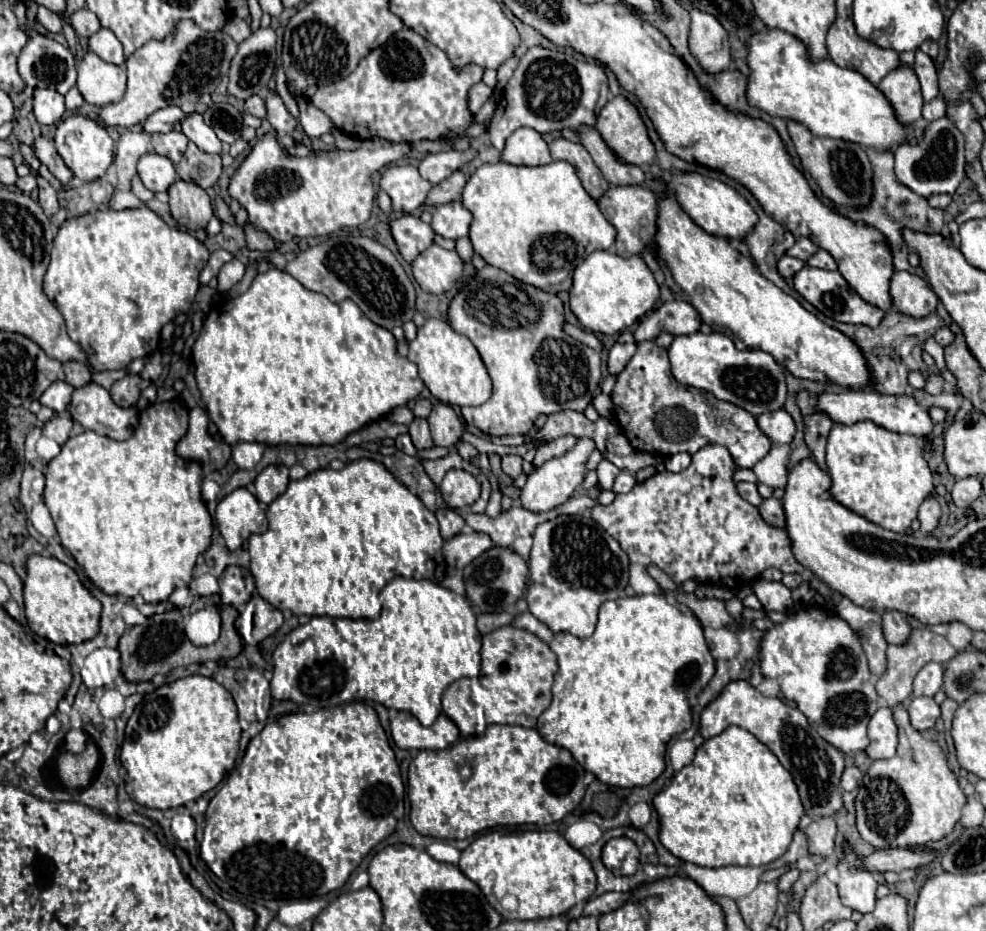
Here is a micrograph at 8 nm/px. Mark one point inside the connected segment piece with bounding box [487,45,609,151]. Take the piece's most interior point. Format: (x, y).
(550, 90)

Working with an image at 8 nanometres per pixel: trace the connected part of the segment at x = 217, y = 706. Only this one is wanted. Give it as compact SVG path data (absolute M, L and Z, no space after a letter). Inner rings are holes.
M189 675L189 677L183 677L183 679L173 681L173 683L167 683L167 685L157 687L153 693L147 693L143 697L143 701L135 707L133 715L129 717L127 729L125 729L125 741L123 741L121 753L119 753L121 765L127 771L127 787L131 787L131 791L133 791L131 797L139 805L145 805L145 807L151 807L151 809L175 809L175 807L181 807L181 805L185 805L189 801L199 799L203 793L207 793L213 787L217 787L217 783L233 769L235 759L237 759L237 753L239 753L239 737L241 737L241 727L237 723L237 707L235 707L235 701L233 701L231 693L223 685L219 685L215 679L203 677L203 675Z

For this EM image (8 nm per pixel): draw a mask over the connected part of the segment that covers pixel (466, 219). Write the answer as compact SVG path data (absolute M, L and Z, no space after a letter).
M451 201L441 207L435 207L431 229L447 239L459 239L469 233L471 213L463 207L461 201Z

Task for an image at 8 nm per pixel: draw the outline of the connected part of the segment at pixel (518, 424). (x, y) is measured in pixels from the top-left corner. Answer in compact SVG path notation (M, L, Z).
M487 263L483 269L475 271L469 283L451 299L447 317L449 325L477 347L493 381L493 395L487 403L461 409L463 419L483 435L527 435L539 415L551 415L563 409L583 413L587 405L591 405L591 399L599 389L601 357L597 351L585 347L563 331L565 309L557 295L525 285L503 269Z

